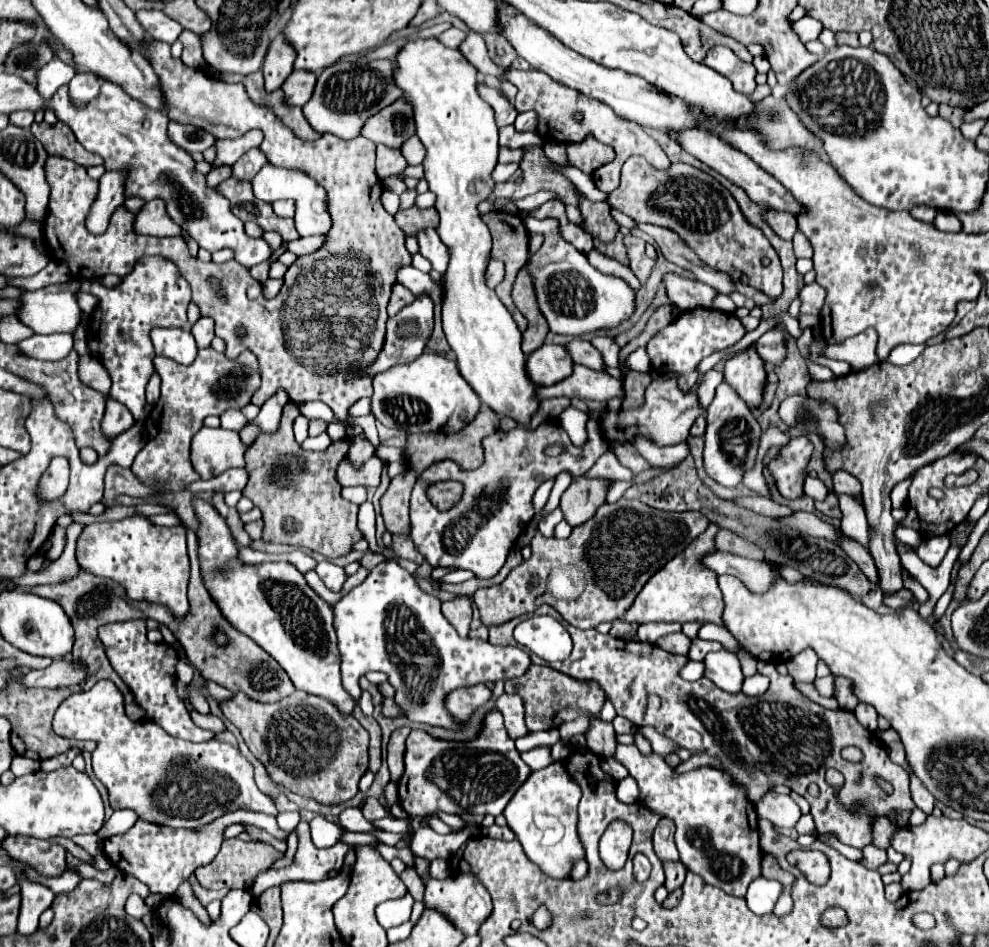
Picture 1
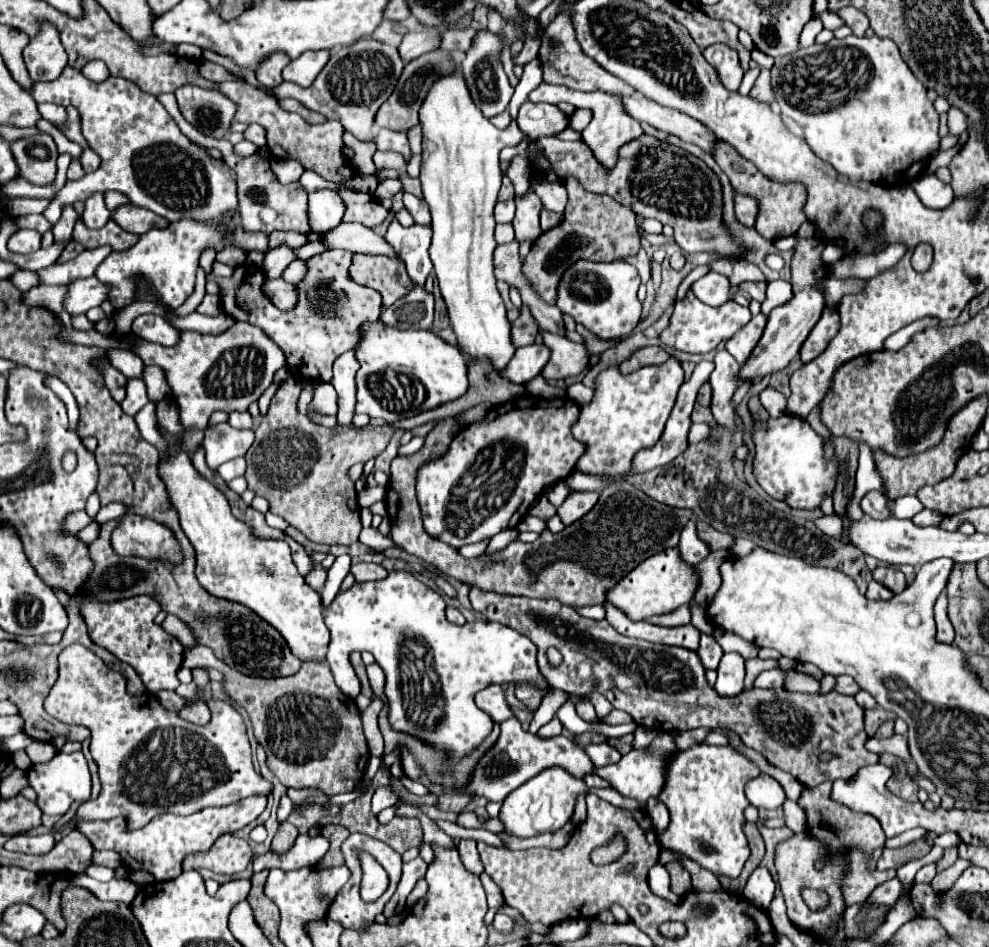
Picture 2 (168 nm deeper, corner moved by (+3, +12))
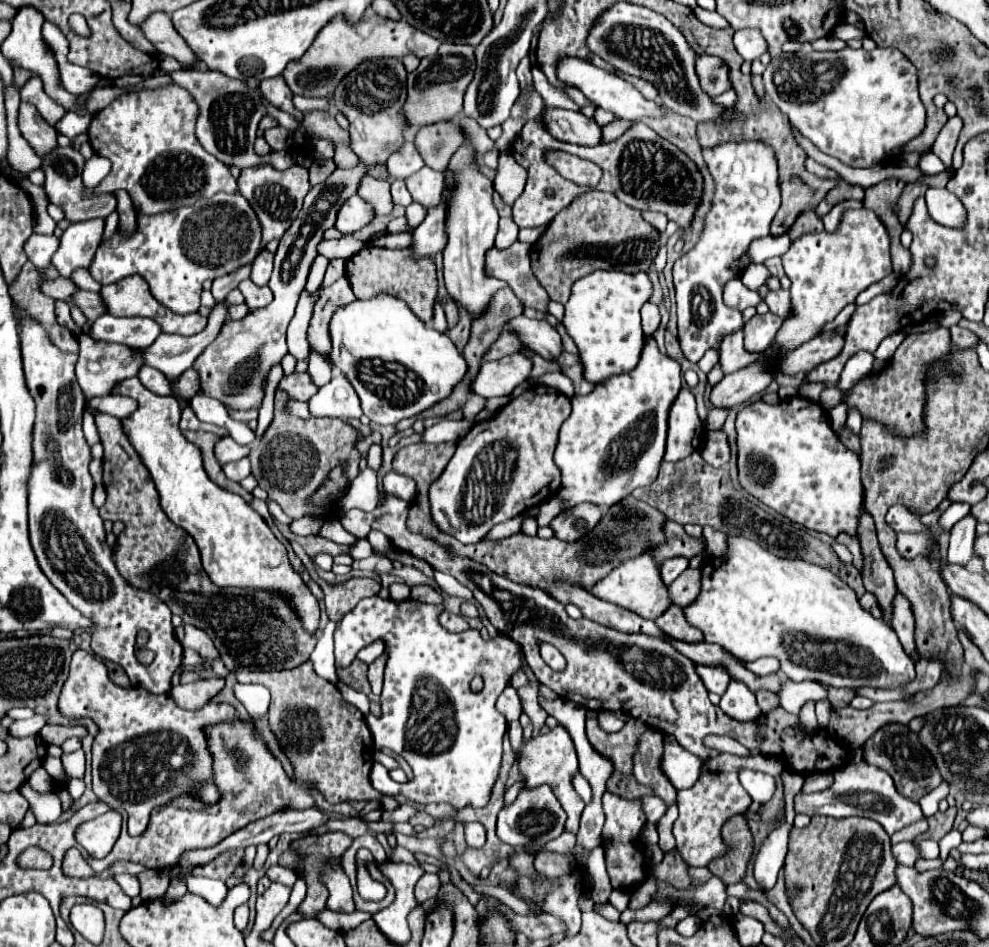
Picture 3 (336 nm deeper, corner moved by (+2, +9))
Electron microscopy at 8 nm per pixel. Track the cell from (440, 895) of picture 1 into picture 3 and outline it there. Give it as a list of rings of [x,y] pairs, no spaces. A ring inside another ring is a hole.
[[[472,822],[472,824],[466,824],[466,844],[470,848],[482,848],[486,842],[486,830],[482,824],[478,822]]]

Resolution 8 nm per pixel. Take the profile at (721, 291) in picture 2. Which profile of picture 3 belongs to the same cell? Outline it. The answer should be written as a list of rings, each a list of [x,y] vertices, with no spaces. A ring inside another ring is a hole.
[[[740,278],[728,280],[728,282],[724,284],[722,296],[724,296],[724,304],[726,304],[728,308],[736,308],[736,310],[744,310],[744,308],[748,308],[748,306],[756,306],[756,304],[762,300],[762,298],[758,296],[758,292],[746,288],[746,286],[740,282]]]

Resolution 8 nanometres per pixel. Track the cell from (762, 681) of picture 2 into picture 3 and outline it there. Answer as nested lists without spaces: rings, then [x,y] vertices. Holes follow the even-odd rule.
[[[784,678],[780,684],[780,690],[778,690],[780,706],[794,714],[798,714],[798,710],[804,702],[808,702],[808,700],[816,702],[820,698],[826,698],[826,690],[818,682],[812,682],[812,680],[794,682],[790,678]]]

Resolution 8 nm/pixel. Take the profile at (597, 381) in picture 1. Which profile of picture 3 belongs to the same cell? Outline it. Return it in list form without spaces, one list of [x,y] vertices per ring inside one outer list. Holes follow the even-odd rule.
[[[518,316],[510,322],[510,330],[516,332],[522,344],[536,354],[540,354],[548,362],[558,362],[564,352],[560,334],[546,320],[530,320],[526,316]]]

